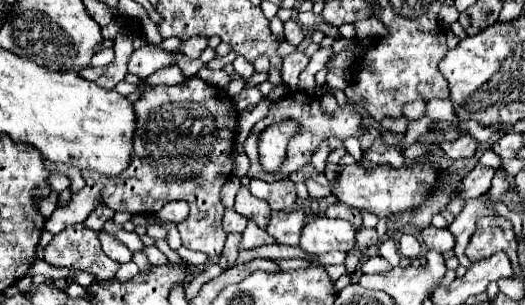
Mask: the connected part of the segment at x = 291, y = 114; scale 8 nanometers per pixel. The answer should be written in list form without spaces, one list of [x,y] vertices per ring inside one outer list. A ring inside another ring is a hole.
[[[289,93],[289,95],[285,95],[281,101],[277,101],[277,103],[273,103],[273,105],[269,107],[265,119],[257,121],[257,123],[253,125],[249,137],[245,139],[243,149],[245,149],[245,153],[247,153],[249,161],[251,161],[251,167],[249,167],[249,173],[247,173],[247,175],[249,175],[251,179],[261,179],[261,181],[267,181],[267,183],[273,183],[273,181],[279,181],[279,179],[287,179],[293,171],[297,171],[297,169],[301,169],[303,165],[311,163],[311,157],[313,157],[315,149],[319,147],[319,143],[323,143],[323,141],[327,141],[327,139],[331,139],[331,137],[337,137],[337,139],[341,139],[341,141],[345,141],[347,137],[361,137],[363,131],[365,131],[365,125],[363,125],[363,115],[361,115],[359,111],[349,109],[349,107],[343,107],[343,109],[339,107],[333,117],[327,117],[327,115],[323,113],[323,109],[321,109],[317,97],[311,97],[311,95],[305,95],[305,93]],[[287,119],[297,121],[297,123],[301,125],[301,131],[289,141],[289,145],[287,145],[287,157],[285,157],[285,161],[281,163],[281,167],[279,167],[277,171],[269,173],[269,171],[265,171],[263,165],[259,163],[257,139],[259,139],[259,135],[261,135],[269,125],[279,123],[279,121],[287,121]]]

